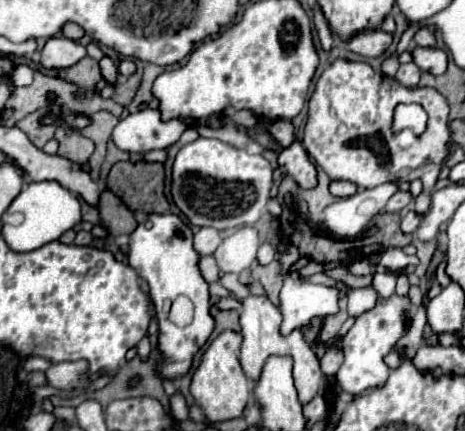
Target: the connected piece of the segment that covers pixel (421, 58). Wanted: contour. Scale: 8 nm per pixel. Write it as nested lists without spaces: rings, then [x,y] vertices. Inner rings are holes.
[[[413,47],[411,57],[421,71],[427,71],[431,75],[441,75],[447,69],[447,55],[437,47]]]

